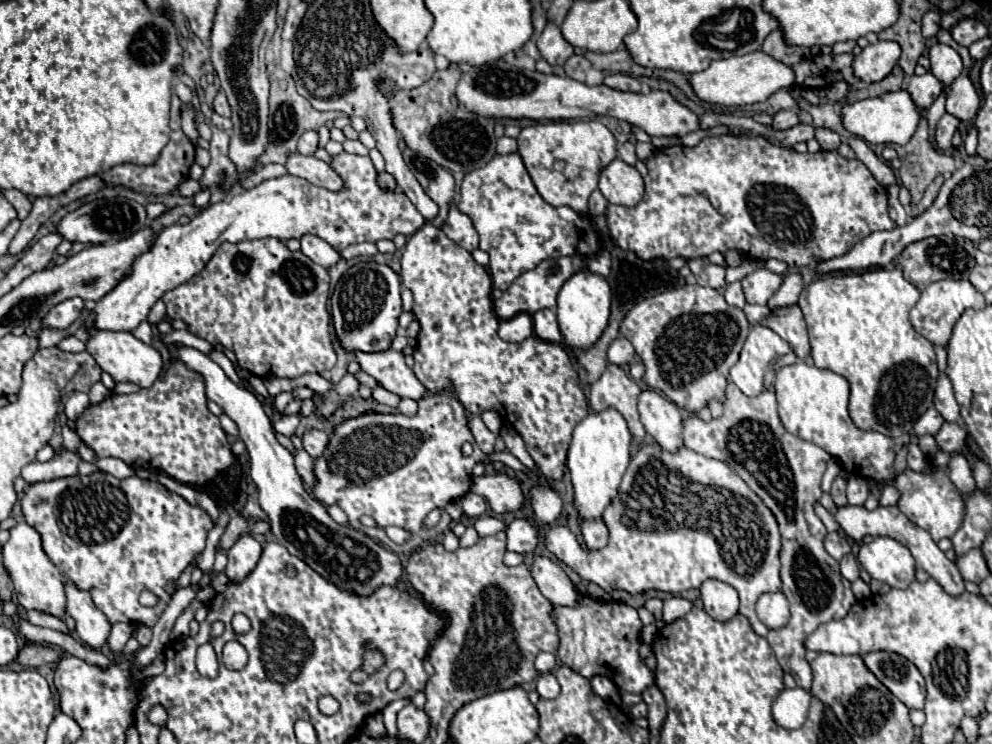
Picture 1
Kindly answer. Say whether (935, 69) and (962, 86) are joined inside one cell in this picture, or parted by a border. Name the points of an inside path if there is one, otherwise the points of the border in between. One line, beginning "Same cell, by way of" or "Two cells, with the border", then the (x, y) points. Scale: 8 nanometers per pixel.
Two cells, with the border (935, 41), (944, 43), (944, 45), (950, 45), (952, 49), (958, 52), (963, 61), (964, 69), (962, 75), (959, 75), (951, 86)

